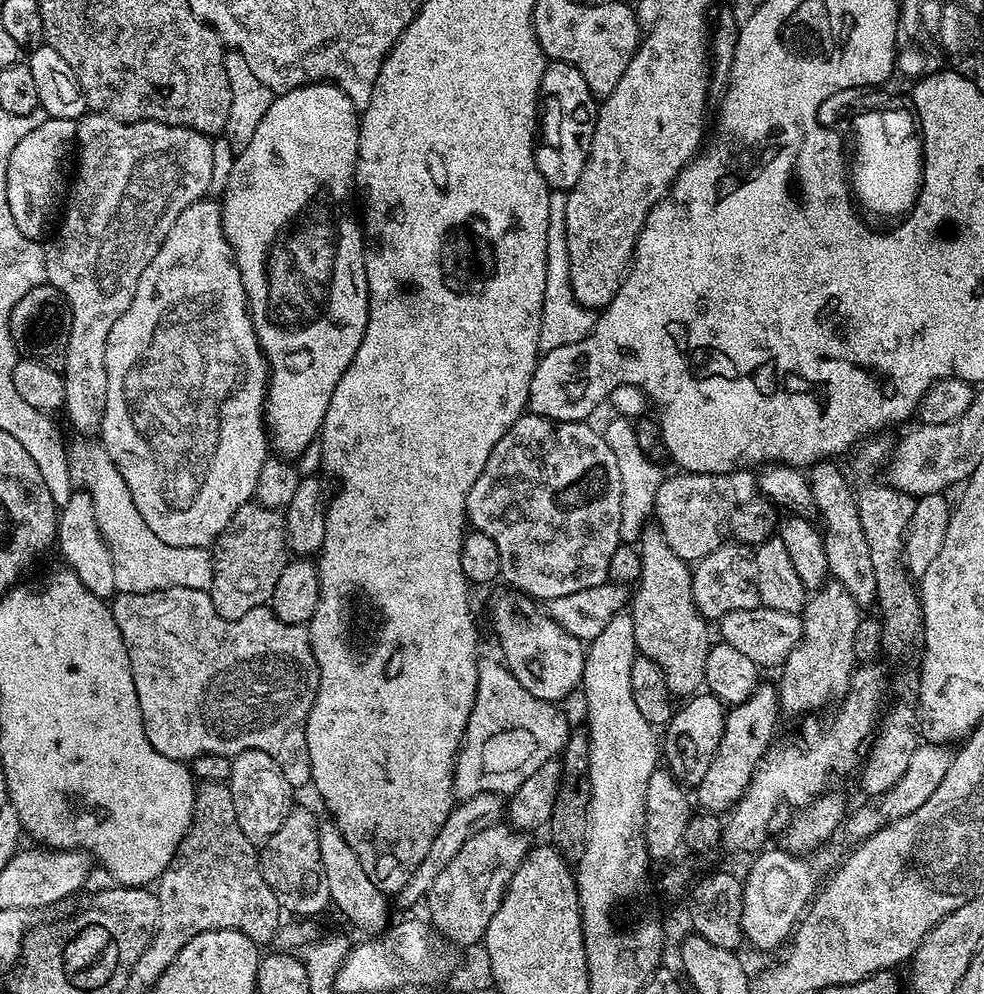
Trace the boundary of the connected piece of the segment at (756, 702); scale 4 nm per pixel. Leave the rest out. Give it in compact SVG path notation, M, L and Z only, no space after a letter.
M761 682L746 702L733 704L727 709L718 754L714 754L714 762L710 762L706 774L702 774L702 782L694 788L695 803L697 800L703 811L724 814L742 799L744 791L750 786L754 770L760 765L760 759L774 743L772 735L776 732L776 719L782 716L779 702L777 685Z

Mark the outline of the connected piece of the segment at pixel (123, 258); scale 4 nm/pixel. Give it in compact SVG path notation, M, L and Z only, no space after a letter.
M103 114L85 115L76 125L76 138L78 156L80 152L76 181L71 181L60 229L58 224L44 261L47 283L68 299L72 312L70 346L62 373L64 408L80 431L77 433L96 434L106 410L106 338L110 338L110 326L126 314L142 270L150 266L150 258L166 242L178 214L196 200L205 199L214 150L212 140L198 130L153 120L128 124Z

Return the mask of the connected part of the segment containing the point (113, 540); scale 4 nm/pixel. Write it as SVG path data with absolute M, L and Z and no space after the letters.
M76 438L67 445L68 465L70 466L70 478L77 489L90 494L94 502L94 518L98 518L98 530L102 530L102 538L114 558L114 582L117 593L121 592L155 592L157 588L173 588L174 586L186 586L190 590L202 590L208 592L212 587L214 570L212 569L212 553L207 548L179 548L178 546L166 546L150 526L138 514L138 506L134 506L134 498L130 494L130 486L118 474L118 466L106 454L104 445L92 438Z

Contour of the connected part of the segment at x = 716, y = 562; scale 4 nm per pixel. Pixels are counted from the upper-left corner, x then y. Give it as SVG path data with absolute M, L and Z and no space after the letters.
M724 542L706 558L695 561L692 568L694 606L709 622L718 622L734 610L761 607L758 598L758 562L755 551L747 544Z

